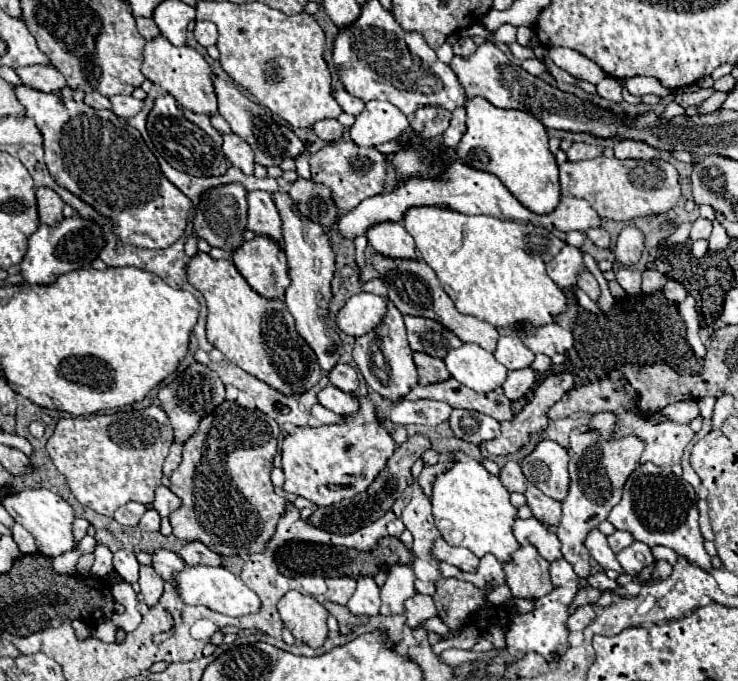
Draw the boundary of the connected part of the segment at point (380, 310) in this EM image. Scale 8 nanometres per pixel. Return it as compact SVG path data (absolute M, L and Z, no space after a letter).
M360 292L346 300L346 304L334 316L334 324L340 332L350 336L362 336L382 322L386 314L386 302L376 294Z

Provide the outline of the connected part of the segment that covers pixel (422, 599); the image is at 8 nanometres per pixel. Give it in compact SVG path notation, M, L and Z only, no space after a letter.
M416 594L410 600L406 600L406 624L412 630L414 638L418 640L418 644L426 638L426 630L424 630L424 622L436 616L436 606L434 600L430 596L424 594Z

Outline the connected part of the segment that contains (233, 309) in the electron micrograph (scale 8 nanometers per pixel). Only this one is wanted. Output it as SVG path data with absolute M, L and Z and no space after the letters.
M204 252L190 258L188 282L202 292L208 306L208 342L230 362L282 394L304 394L304 390L318 384L322 370L316 354L296 332L294 318L286 310L284 300L262 298L248 286L230 260L214 260Z

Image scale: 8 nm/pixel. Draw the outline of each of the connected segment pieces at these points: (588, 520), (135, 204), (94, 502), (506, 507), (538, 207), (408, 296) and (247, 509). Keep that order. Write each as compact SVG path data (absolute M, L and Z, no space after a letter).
M610 412L594 414L586 428L578 428L570 434L570 490L562 502L562 520L556 528L556 536L562 542L564 558L574 566L574 572L580 578L588 578L590 572L590 554L584 546L584 540L590 530L598 528L610 514L610 510L620 502L622 488L626 478L634 468L640 466L640 454L644 442L630 436L614 440L610 434L616 428L616 416Z
M18 86L14 90L16 98L26 108L26 116L34 120L44 136L44 162L52 178L58 182L58 186L70 190L82 202L96 208L100 216L108 218L114 224L112 232L122 244L132 244L136 248L168 248L184 236L192 200L182 194L168 178L164 178L156 156L144 144L136 128L132 128L130 134L128 122L118 118L112 110L94 110L84 102L78 104L70 98L46 94L28 86Z
M160 406L144 410L120 410L114 414L92 414L80 418L62 418L56 424L54 434L46 442L54 466L66 476L68 486L76 500L98 514L114 516L114 512L126 502L154 502L154 490L162 484L162 462L168 456L172 444L172 426L166 412Z
M456 452L454 468L436 478L430 502L434 508L436 528L450 546L468 548L478 558L482 554L494 554L502 564L512 560L512 554L520 548L512 534L512 522L516 520L518 510L510 504L510 492L496 476L488 474L482 464L464 452Z
M470 98L466 102L466 132L456 146L456 154L466 166L472 166L482 172L490 172L504 182L504 186L514 194L514 198L532 210L534 214L550 214L560 202L560 182L558 182L558 164L548 150L548 134L546 128L528 112L522 110L502 110L492 106L486 98Z
M376 254L374 256L374 268L376 268L378 278L382 278L382 282L386 284L390 300L396 304L396 308L402 314L424 316L424 318L436 320L442 326L446 326L450 332L454 332L462 342L474 342L474 344L482 346L488 352L496 350L496 342L500 338L498 330L494 326L490 326L488 322L476 320L474 316L460 314L456 310L454 302L450 300L450 296L442 290L434 270L424 260L420 260L420 258L414 258L414 260L392 260L392 258L386 258L382 254Z
M224 402L214 414L208 414L198 432L184 444L182 462L170 476L170 490L182 500L182 504L170 514L170 524L174 536L186 542L202 542L212 552L220 556L250 556L268 544L274 536L280 516L286 512L286 500L274 492L270 482L272 462L276 456L280 426L262 414L262 418L252 418L244 408L238 408L234 402Z

